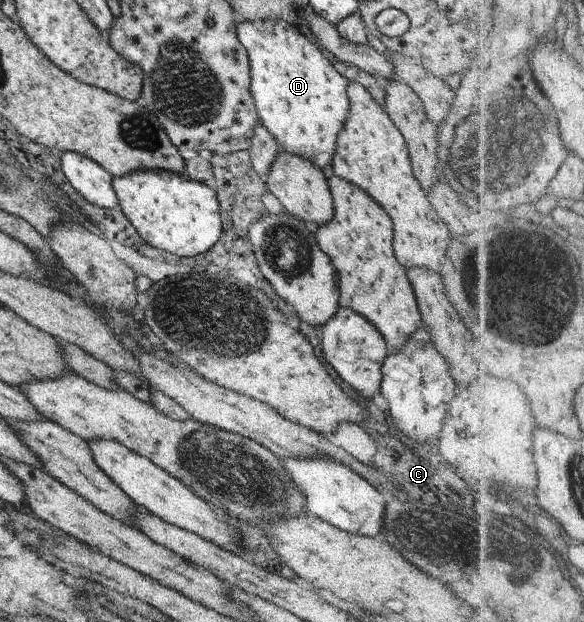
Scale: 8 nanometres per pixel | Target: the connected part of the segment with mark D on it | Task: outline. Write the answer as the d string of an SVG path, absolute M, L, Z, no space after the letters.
M281 19L235 21L237 40L244 46L248 58L249 92L258 114L258 121L272 134L281 150L299 155L321 169L332 161L337 133L348 115L348 80L333 68L323 57L318 46L309 41L298 27L298 24L292 25Z

